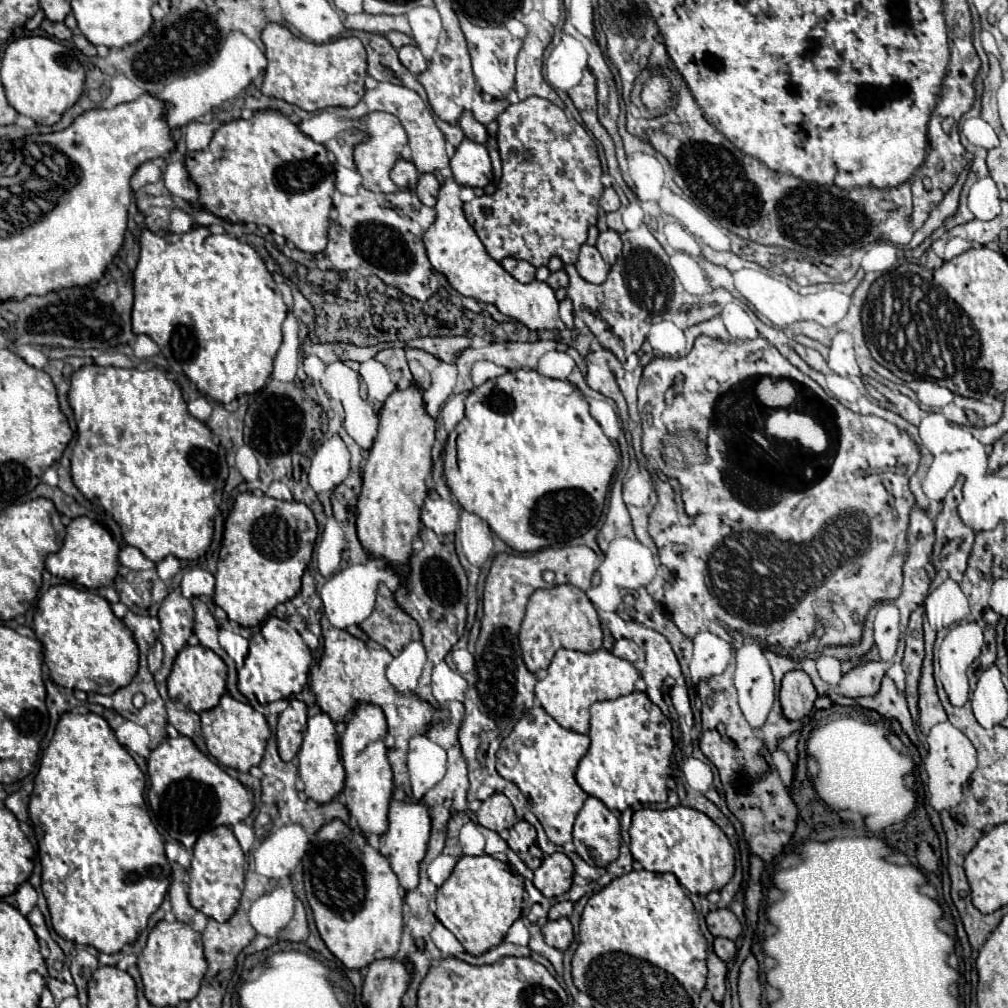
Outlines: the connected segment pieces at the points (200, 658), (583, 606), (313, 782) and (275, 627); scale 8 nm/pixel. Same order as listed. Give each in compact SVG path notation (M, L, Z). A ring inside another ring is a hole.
M185 645L173 661L171 673L167 677L167 687L169 687L169 697L175 703L195 713L201 713L201 711L213 709L219 703L221 695L225 693L225 681L227 681L227 665L217 653L201 645L195 645L195 647Z
M555 585L551 589L539 589L529 597L527 603L527 613L519 631L519 645L523 651L523 661L529 671L533 673L543 673L555 651L565 647L565 649L575 649L583 653L591 653L601 649L603 643L603 631L599 623L599 615L579 587L573 585Z
M321 711L317 715L307 717L307 729L297 759L299 759L299 777L305 785L305 793L309 799L317 803L329 803L339 795L339 791L343 789L345 771L343 761L339 759L339 737L335 731L335 723L327 713Z
M269 617L263 625L261 625L261 629L259 629L259 633L255 633L251 639L249 639L249 650L248 655L246 657L245 663L242 668L237 671L238 674L238 689L239 691L247 698L249 704L252 706L250 702L257 701L260 705L266 705L271 703L271 701L279 701L280 699L287 699L289 695L297 695L297 693L301 693L301 689L305 687L305 683L307 683L307 675L309 675L309 667L311 667L311 651L309 651L309 647L303 643L303 639L301 639L301 635L285 621L285 619L277 619L277 617Z

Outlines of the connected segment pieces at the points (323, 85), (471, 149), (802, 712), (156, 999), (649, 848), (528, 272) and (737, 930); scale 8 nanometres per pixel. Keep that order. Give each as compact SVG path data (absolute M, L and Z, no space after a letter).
M269 23L263 31L265 57L269 61L261 93L283 99L303 111L315 113L325 107L353 107L365 93L363 79L367 75L367 53L357 37L343 37L331 43L313 43L295 37L281 23Z
M465 139L457 147L457 151L451 159L451 171L459 185L483 189L493 179L493 167L491 167L487 147Z
M793 669L793 671L785 673L785 677L783 677L779 699L781 699L783 715L787 719L795 721L795 719L803 719L811 713L813 703L817 699L817 691L805 671Z
M159 921L147 939L143 949L143 961L137 963L143 979L143 991L151 1005L165 1007L165 1005L179 1005L181 1001L191 1001L205 977L207 961L203 955L201 935L195 933L187 923L181 921Z
M677 805L665 811L639 809L633 813L629 829L633 859L647 871L673 873L679 883L695 895L707 895L709 891L721 891L735 871L735 851L727 835L701 811L693 807Z
M503 259L501 263L499 263L509 275L513 275L517 281L521 281L521 283L531 283L533 279L535 279L535 273L537 273L537 269L531 265L531 263L527 263L527 261L521 261L521 259Z
M715 909L707 915L707 927L715 937L727 937L735 941L741 935L741 923L731 909Z

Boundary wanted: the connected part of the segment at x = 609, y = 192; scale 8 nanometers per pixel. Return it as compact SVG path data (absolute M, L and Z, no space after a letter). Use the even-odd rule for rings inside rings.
M607 187L607 189L605 189L605 193L603 193L603 197L601 197L599 205L601 205L601 207L603 207L603 211L607 211L607 213L617 211L617 209L621 207L619 197L617 197L617 193L615 193L611 187Z

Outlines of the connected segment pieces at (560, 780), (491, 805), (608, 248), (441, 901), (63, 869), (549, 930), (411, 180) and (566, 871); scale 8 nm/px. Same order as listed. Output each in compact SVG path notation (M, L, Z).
M531 707L503 739L497 751L497 773L515 783L527 795L531 813L541 821L547 837L555 845L571 841L573 821L589 797L575 781L575 769L589 749L589 737L563 729L543 707Z
M493 793L489 799L485 799L477 811L477 821L491 829L491 831L503 831L511 829L517 823L515 809L511 807L511 801L503 793Z
M609 229L609 231L601 233L601 235L599 235L599 239L597 239L597 245L595 245L595 247L599 249L601 257L603 257L609 265L613 265L613 263L615 263L622 255L622 246L619 233L615 233L613 229Z
M461 857L451 877L437 889L437 919L459 939L471 955L483 955L491 947L497 947L507 929L521 915L523 903L523 877L507 863L491 857Z
M63 713L55 735L43 751L39 773L29 801L29 817L35 827L39 859L43 865L41 889L49 905L55 933L67 941L93 945L101 953L117 953L133 943L147 927L147 919L159 909L171 877L163 837L153 825L145 799L145 775L119 745L107 721L95 713Z
M561 917L557 921L547 921L543 925L543 935L545 935L547 945L551 945L559 951L565 951L573 941L573 927L571 927L569 919Z
M399 159L395 163L395 167L391 169L391 179L399 189L415 189L415 185L419 181L419 171L415 169L413 163Z
M565 853L547 855L541 867L535 871L533 885L545 897L561 897L573 883L573 863Z

